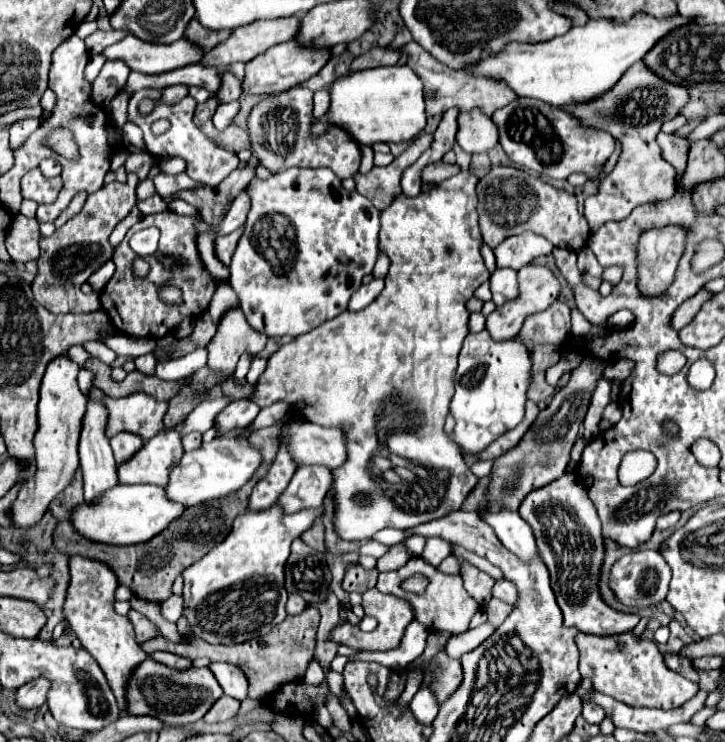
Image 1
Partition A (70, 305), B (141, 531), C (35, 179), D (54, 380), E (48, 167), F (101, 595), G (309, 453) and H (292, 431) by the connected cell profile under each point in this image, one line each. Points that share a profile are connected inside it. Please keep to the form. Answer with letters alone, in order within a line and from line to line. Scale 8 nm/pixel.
A
B
C
D
E
F
G H

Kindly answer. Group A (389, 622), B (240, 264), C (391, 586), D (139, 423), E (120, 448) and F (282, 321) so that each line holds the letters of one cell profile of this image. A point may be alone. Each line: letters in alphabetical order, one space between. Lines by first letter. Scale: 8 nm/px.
A
B F
C
D
E

